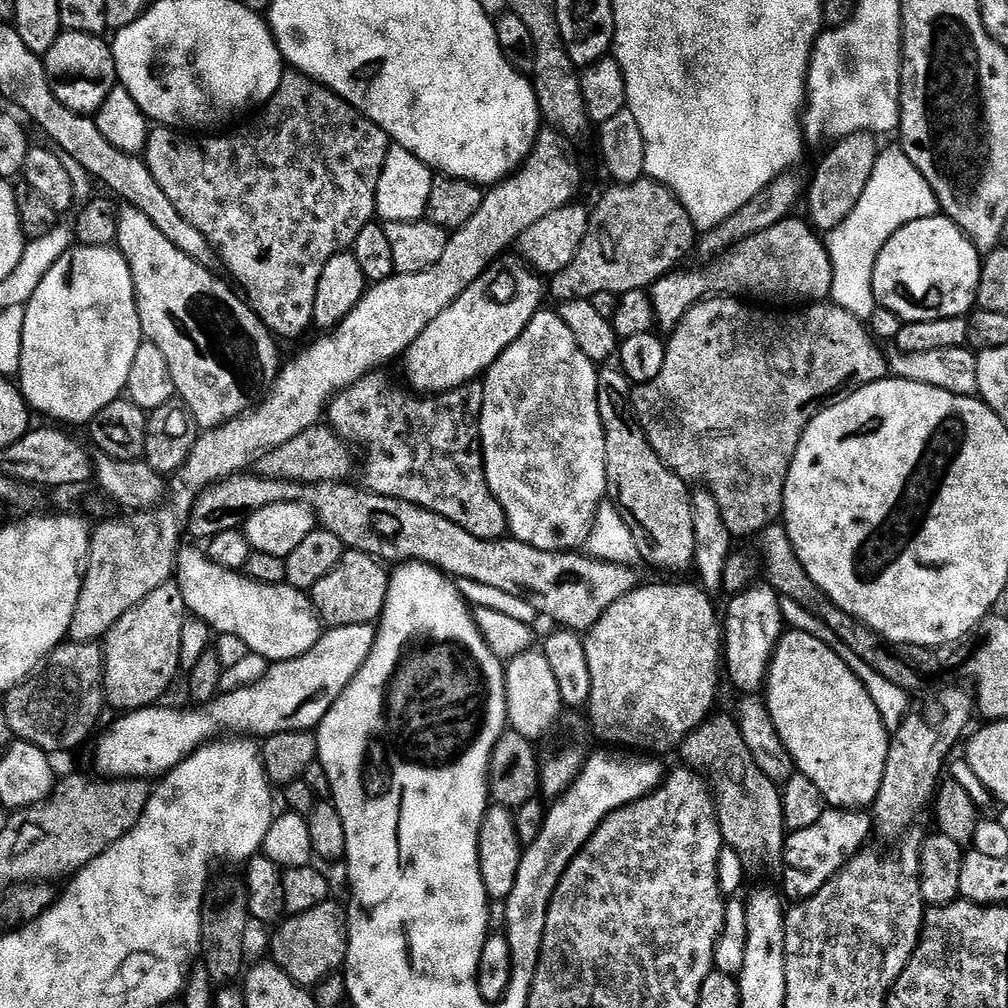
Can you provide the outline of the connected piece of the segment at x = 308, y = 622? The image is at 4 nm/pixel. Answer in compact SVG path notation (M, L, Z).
M187 548L177 555L174 580L184 599L185 609L195 619L204 621L213 633L221 632L224 636L241 640L251 655L260 657L264 662L293 660L309 652L320 641L322 621L316 615L309 597L301 589L292 588L287 582L263 584L260 580L251 580L248 576L240 576L244 574L239 571L223 568L222 565L209 560L203 551L195 552L194 549Z

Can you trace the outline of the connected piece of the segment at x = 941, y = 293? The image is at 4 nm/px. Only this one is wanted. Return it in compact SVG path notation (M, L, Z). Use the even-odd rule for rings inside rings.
M937 214L918 218L889 238L878 254L873 285L881 297L889 296L897 304L901 321L967 317L978 300L981 267L982 253L964 229L951 215ZM908 300L916 304L908 304Z

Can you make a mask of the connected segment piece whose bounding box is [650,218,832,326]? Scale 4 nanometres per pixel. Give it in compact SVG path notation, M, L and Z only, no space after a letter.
M804 218L796 219L780 220L766 230L735 241L717 264L708 264L705 268L684 266L667 272L650 289L655 319L675 326L695 304L717 294L753 292L772 300L784 300L789 296L800 300L796 302L827 301L832 295L831 254L811 223Z

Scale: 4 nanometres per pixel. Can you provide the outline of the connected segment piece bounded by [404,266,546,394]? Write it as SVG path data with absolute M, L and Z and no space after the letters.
M493 266L488 269L488 271L483 272L479 278L468 287L465 292L461 292L460 297L453 300L452 305L450 305L446 310L439 314L438 318L434 319L434 322L426 326L421 336L414 341L414 343L409 346L406 351L406 359L408 361L404 364L404 372L408 375L408 380L413 384L415 391L420 394L437 394L448 392L454 388L460 388L464 384L468 384L475 381L477 378L483 377L487 373L488 369L492 367L492 363L502 355L506 350L506 346L510 346L518 338L518 334L522 334L522 330L526 330L526 326L531 322L532 319L536 317L536 313L541 311L542 305L540 304L544 300L544 292L546 296L546 284L543 279L531 267L526 266L526 268L500 268L501 266Z

